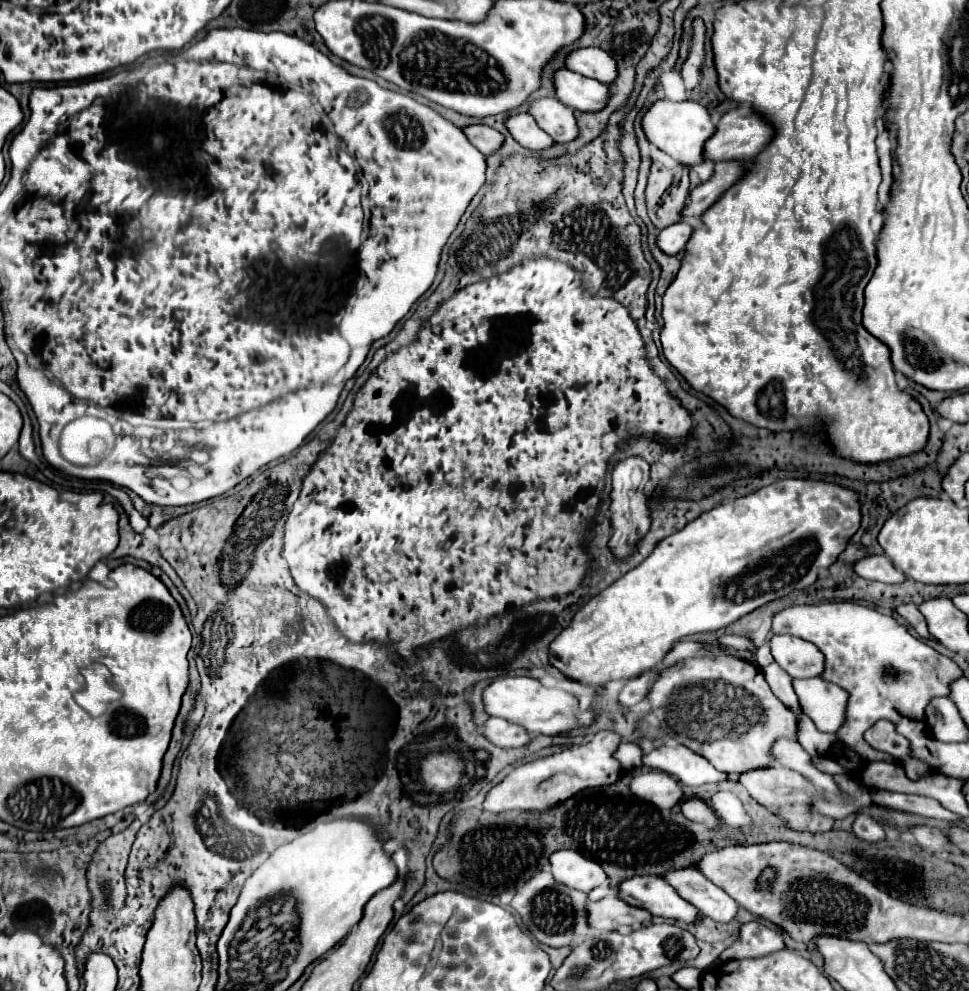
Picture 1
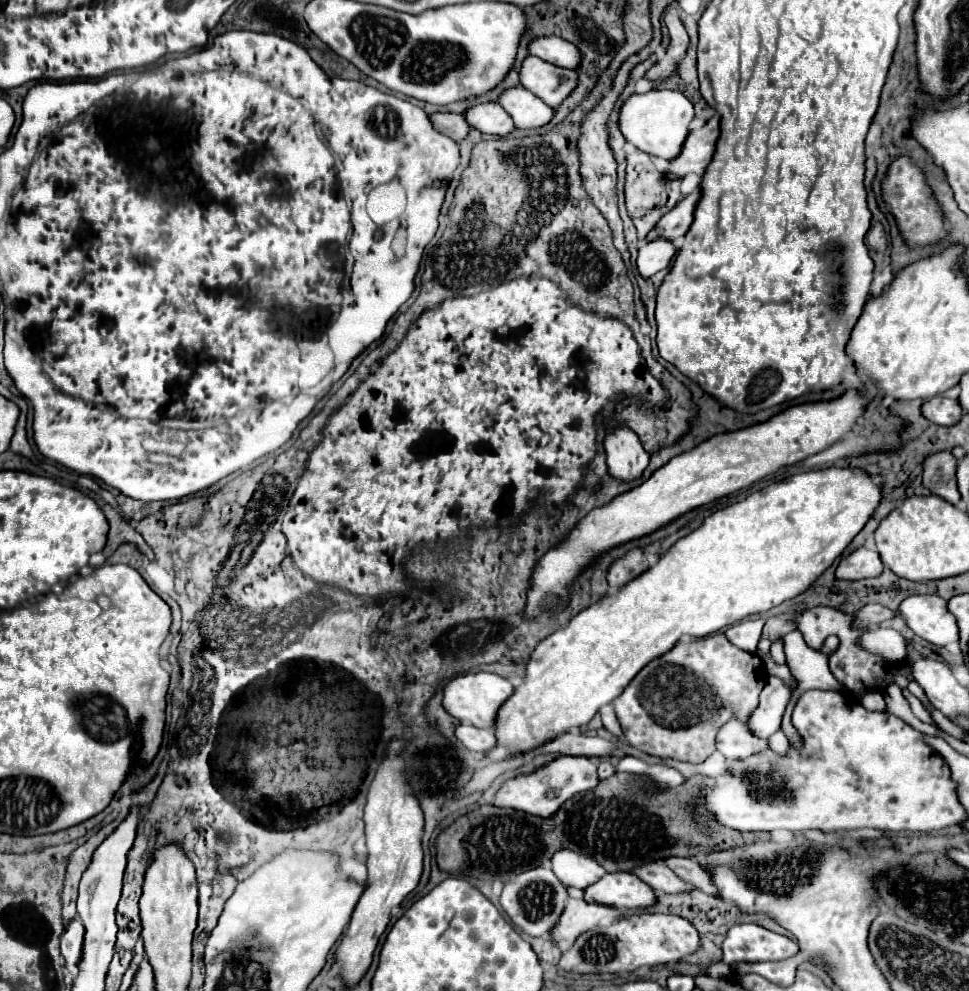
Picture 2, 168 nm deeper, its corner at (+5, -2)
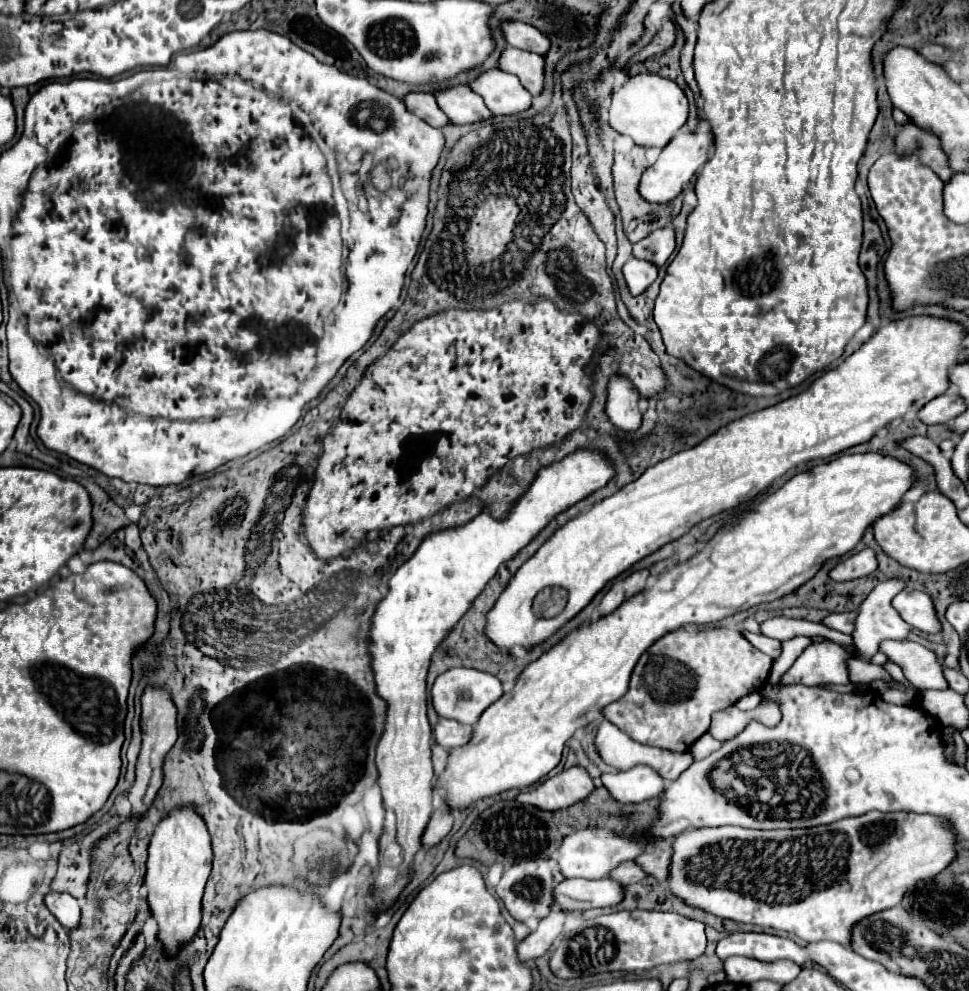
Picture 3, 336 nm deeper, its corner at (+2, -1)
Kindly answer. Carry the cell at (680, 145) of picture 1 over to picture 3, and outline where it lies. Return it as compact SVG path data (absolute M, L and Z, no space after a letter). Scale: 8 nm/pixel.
M654 73L636 75L612 93L612 105L606 119L614 131L630 135L636 145L664 149L670 139L674 139L676 131L688 121L688 99L684 91L670 79Z

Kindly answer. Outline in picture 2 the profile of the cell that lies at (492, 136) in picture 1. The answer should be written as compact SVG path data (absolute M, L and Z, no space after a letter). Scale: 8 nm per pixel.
M435 112L435 114L429 114L429 120L437 132L453 138L455 142L461 142L469 132L469 124L465 122L465 118L461 114Z

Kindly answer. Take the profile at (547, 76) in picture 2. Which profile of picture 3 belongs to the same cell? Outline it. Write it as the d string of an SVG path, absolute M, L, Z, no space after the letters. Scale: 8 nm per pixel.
M508 47L508 49L504 49L504 53L500 57L500 69L516 75L520 79L520 83L534 97L538 97L544 91L546 59L542 55Z

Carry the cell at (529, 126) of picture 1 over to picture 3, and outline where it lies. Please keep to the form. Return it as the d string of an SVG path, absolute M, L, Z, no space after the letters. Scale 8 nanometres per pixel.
M464 85L438 91L436 101L456 125L470 125L494 117L494 113L484 105L484 99Z

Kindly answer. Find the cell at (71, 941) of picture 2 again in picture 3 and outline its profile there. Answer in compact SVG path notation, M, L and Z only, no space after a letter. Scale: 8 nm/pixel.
M48 893L46 907L54 913L66 931L74 931L80 925L80 903L68 893Z

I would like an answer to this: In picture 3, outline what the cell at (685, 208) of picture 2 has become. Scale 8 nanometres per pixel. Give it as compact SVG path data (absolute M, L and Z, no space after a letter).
M662 227L652 231L648 237L634 245L634 257L666 263L676 247L676 233L674 227Z

